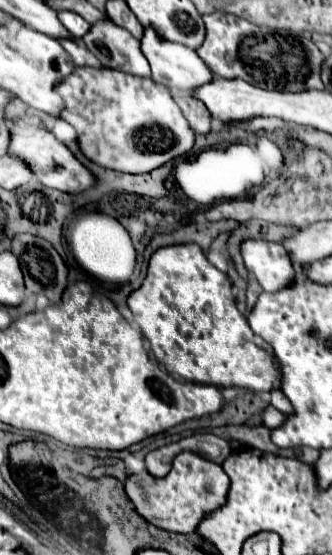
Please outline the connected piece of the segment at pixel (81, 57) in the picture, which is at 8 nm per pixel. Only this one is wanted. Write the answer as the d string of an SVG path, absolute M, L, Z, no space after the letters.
M61 39L59 41L63 45L63 49L71 55L73 63L75 65L89 65L89 67L101 67L101 63L83 47L83 45L77 45L73 39Z

